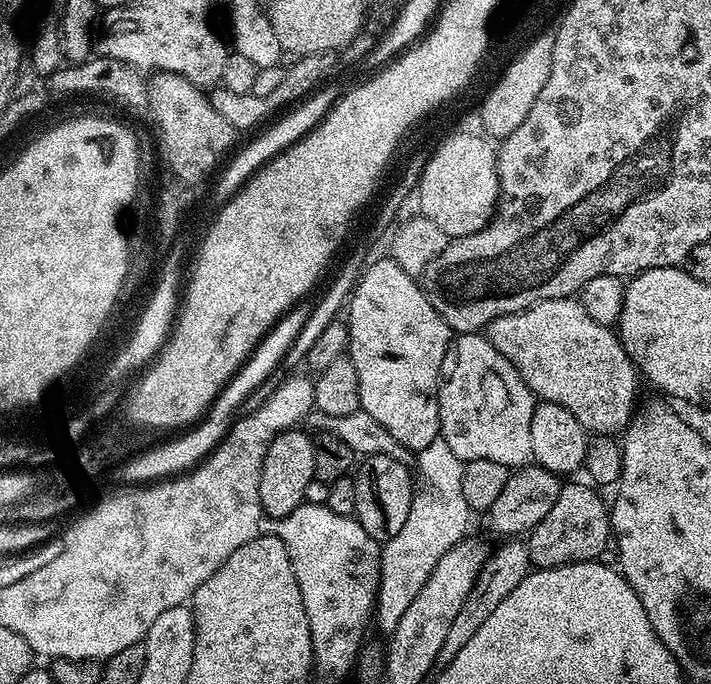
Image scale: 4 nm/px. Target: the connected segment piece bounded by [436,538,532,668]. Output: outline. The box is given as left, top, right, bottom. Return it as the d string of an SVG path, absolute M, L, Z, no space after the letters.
M512 538L502 543L497 551L491 553L488 562L484 565L483 571L476 581L474 590L471 591L470 598L466 600L466 605L459 611L457 617L454 618L453 625L450 626L449 633L443 643L442 650L436 655L436 662L439 667L445 668L454 660L458 652L466 646L466 642L470 642L474 638L474 634L481 628L483 622L490 618L494 610L498 608L499 603L518 582L525 579L528 575L532 563L529 558L529 548L525 541L518 538Z

